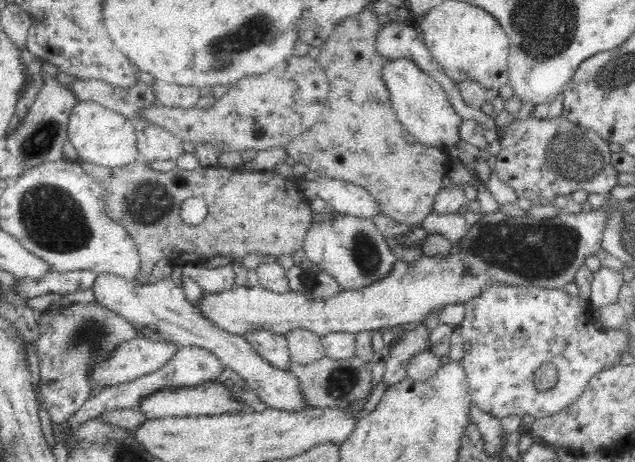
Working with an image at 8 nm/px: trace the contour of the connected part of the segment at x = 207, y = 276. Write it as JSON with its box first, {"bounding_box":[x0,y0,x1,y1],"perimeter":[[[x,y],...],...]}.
{"bounding_box":[180,265,236,293],"perimeter":[[[232,265],[219,268],[200,268],[200,266],[180,266],[182,275],[189,277],[209,293],[222,292],[236,285],[236,273]]]}

